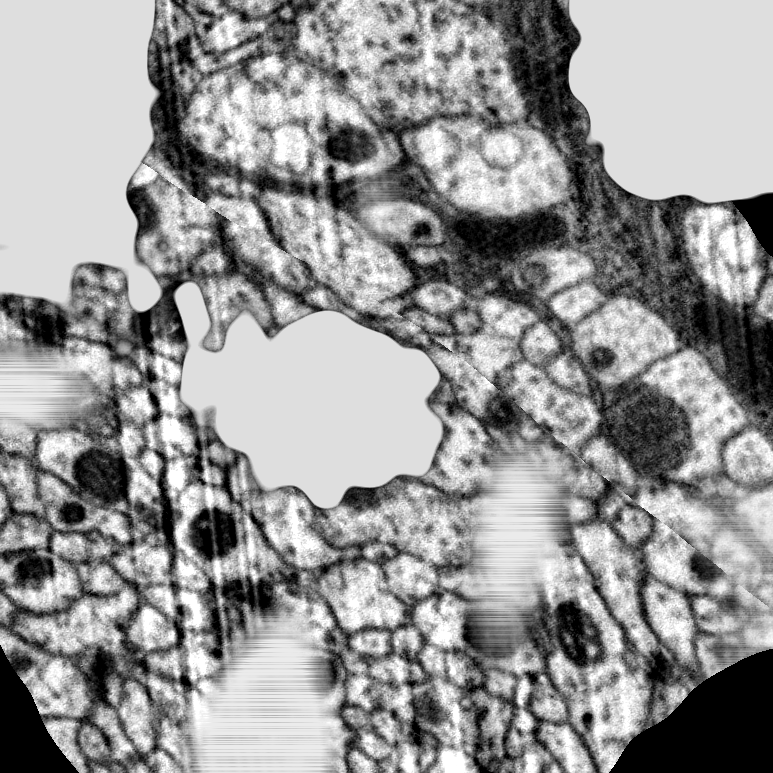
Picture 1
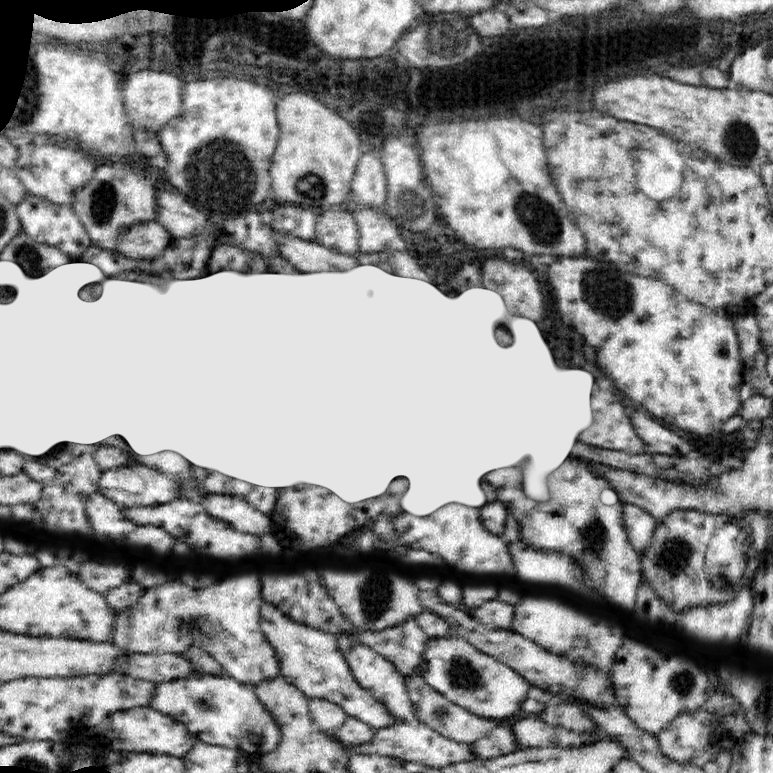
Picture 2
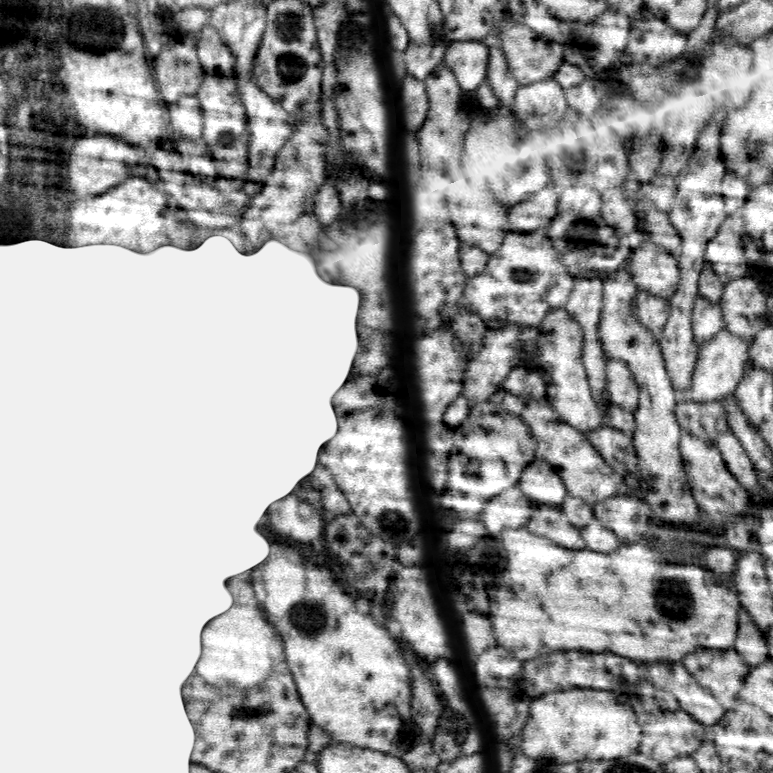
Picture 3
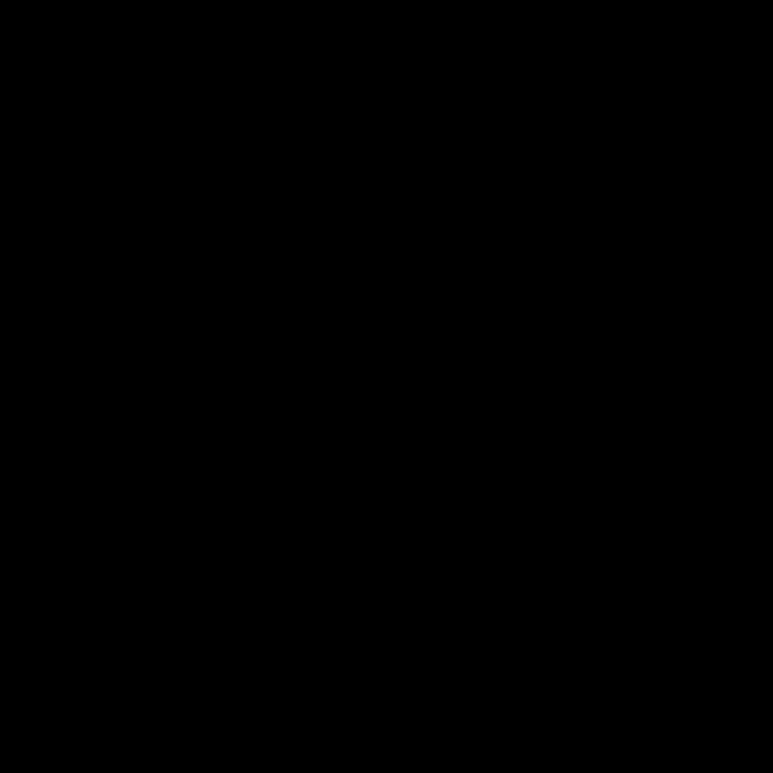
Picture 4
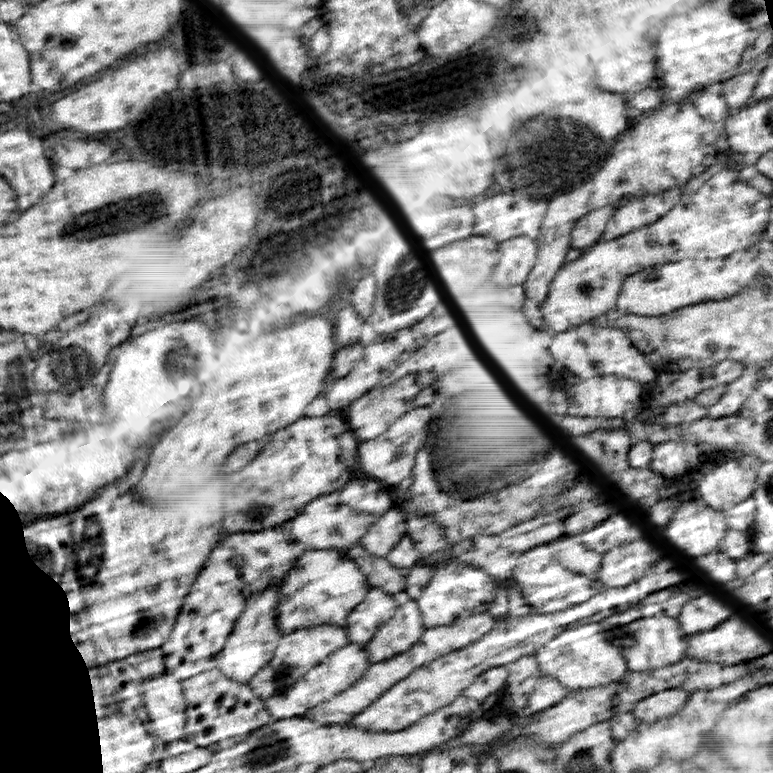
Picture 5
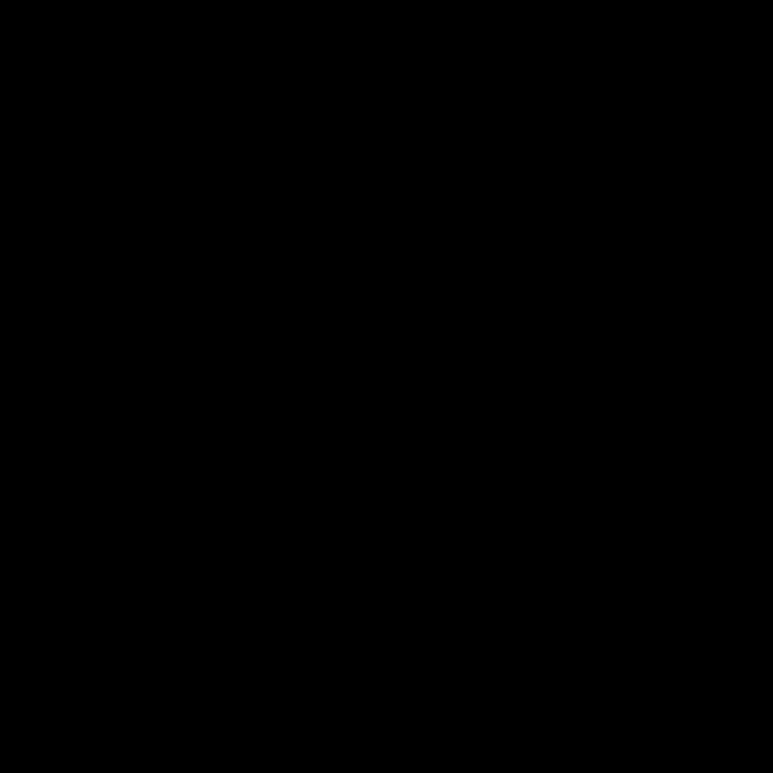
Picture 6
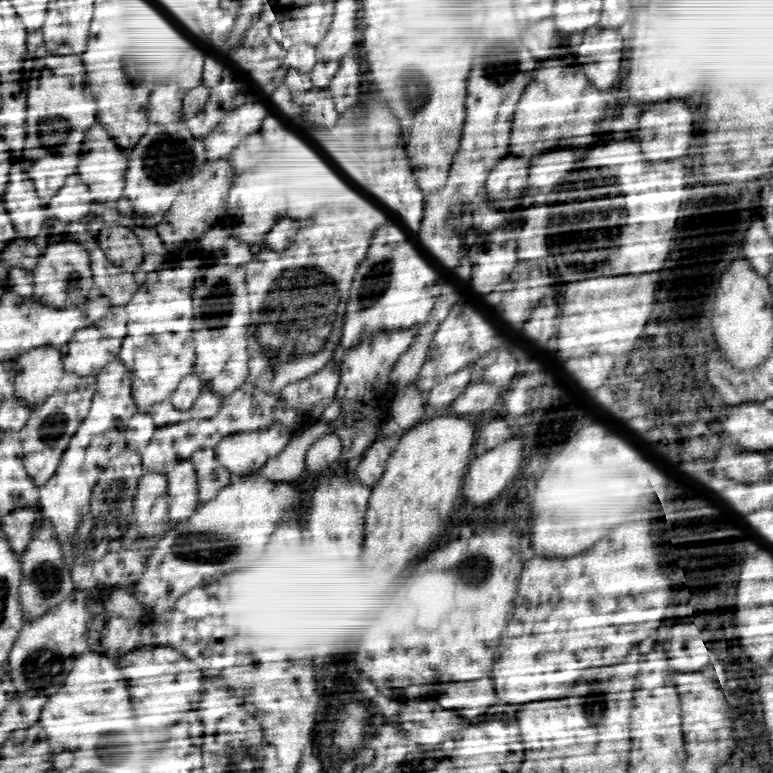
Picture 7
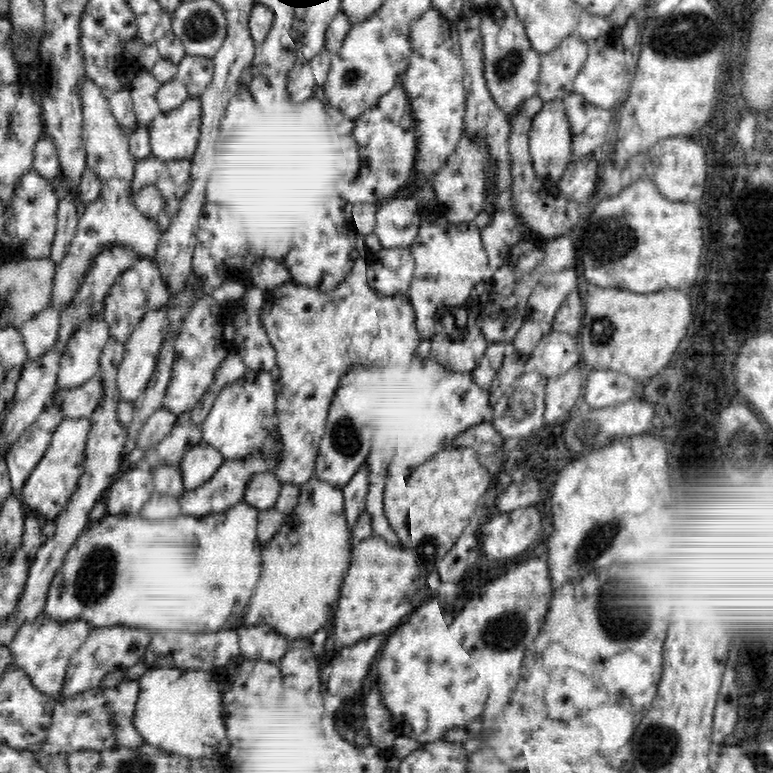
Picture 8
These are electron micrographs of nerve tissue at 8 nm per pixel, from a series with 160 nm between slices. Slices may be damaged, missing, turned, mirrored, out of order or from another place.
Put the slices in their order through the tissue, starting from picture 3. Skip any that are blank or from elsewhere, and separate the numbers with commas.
3, 8, 2, 1, 7, 5

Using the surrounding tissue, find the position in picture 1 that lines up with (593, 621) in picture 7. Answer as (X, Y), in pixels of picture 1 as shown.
(418, 50)

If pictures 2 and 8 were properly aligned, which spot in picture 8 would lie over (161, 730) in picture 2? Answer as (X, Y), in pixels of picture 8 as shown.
(11, 156)

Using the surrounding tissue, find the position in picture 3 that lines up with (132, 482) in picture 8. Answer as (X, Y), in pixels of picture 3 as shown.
(625, 496)

